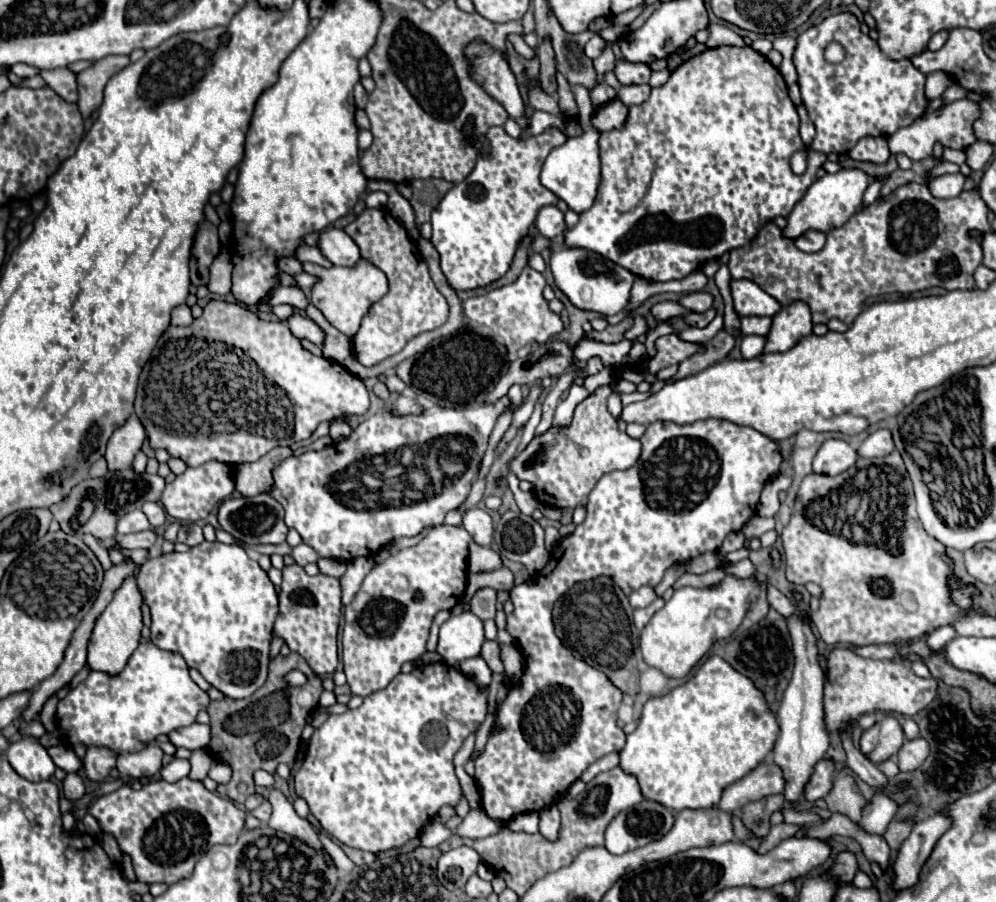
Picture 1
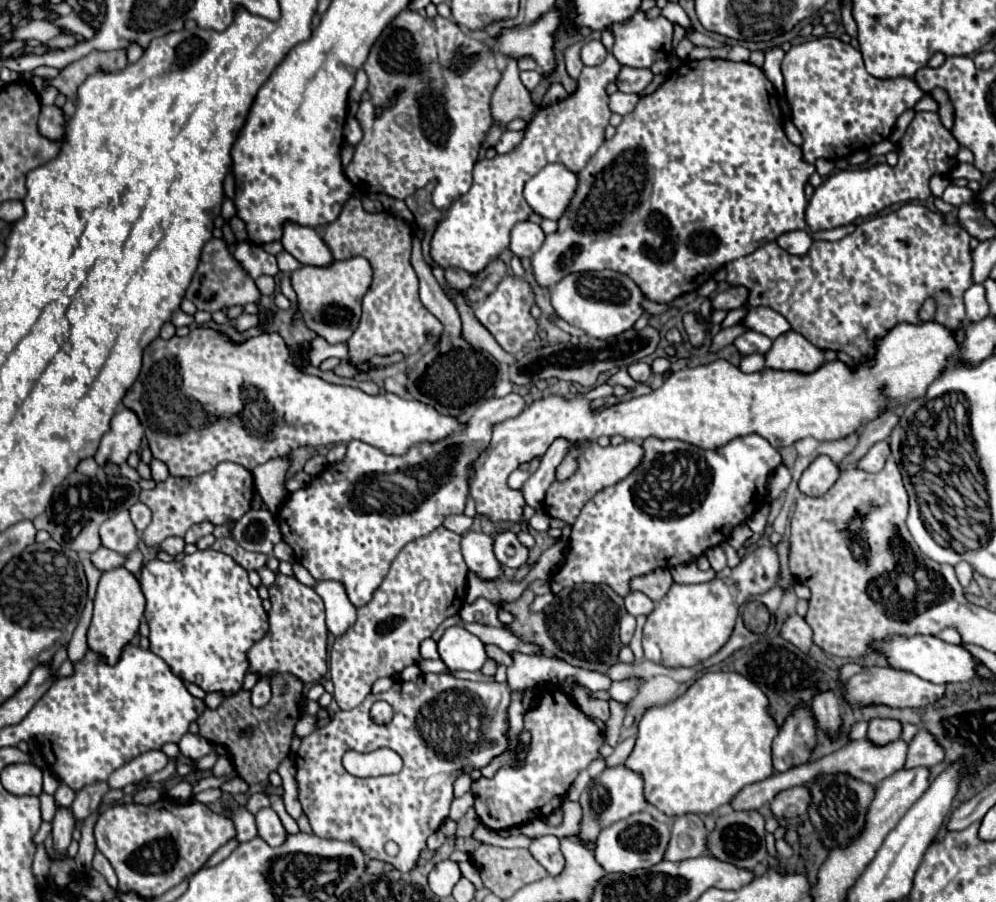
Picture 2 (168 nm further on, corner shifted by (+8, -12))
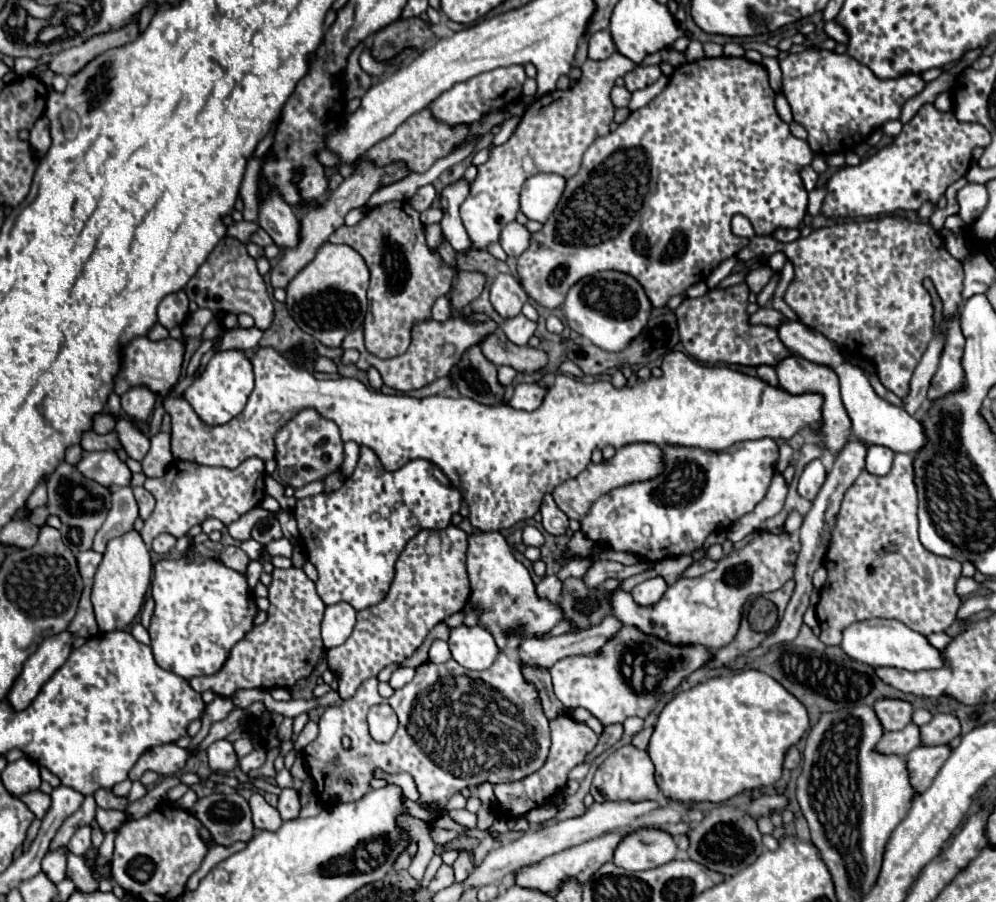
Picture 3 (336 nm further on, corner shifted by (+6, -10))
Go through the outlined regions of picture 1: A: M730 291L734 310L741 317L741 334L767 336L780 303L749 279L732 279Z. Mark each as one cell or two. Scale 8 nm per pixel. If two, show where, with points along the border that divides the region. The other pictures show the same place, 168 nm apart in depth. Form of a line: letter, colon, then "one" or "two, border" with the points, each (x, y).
A: two, border (741, 317), (750, 314), (770, 317)

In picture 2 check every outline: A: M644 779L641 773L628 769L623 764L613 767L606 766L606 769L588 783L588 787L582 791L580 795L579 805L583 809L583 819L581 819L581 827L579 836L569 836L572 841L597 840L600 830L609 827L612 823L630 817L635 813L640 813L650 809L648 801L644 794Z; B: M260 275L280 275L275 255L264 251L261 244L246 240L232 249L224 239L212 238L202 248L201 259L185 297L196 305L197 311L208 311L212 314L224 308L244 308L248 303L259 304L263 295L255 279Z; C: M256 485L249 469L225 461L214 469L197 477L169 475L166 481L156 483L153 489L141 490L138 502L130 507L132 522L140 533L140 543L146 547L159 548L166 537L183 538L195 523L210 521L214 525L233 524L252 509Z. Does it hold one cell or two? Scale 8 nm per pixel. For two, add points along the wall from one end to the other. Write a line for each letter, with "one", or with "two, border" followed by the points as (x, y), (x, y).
A: one
B: two, border (232, 249), (234, 257), (254, 280)
C: two, border (139, 500), (151, 511), (149, 523), (139, 532)

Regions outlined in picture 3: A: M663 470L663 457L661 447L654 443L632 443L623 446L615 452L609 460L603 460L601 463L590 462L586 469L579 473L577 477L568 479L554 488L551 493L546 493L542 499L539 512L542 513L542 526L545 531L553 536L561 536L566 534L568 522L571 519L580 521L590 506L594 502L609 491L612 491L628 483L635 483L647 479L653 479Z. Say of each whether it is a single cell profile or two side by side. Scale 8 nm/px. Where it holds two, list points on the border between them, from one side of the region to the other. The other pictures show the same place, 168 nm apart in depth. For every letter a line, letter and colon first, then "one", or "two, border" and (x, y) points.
A: two, border (551, 493), (556, 506), (569, 519)

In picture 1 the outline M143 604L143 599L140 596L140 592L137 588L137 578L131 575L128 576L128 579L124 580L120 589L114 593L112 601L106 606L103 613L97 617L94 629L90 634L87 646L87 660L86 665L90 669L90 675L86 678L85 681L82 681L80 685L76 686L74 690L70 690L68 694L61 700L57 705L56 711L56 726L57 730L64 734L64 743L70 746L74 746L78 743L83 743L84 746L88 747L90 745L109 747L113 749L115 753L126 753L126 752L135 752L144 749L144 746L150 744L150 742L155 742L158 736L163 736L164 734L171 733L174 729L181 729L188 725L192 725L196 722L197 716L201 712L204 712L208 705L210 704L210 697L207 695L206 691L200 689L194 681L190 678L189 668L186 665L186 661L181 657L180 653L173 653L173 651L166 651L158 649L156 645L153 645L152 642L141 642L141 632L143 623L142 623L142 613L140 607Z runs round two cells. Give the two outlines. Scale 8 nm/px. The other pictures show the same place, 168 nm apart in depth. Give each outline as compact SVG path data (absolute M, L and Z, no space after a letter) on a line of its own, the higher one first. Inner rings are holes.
M133 575L128 576L120 589L114 593L112 601L96 619L87 646L86 665L88 665L90 671L106 673L109 677L116 677L124 670L124 667L128 664L128 659L132 657L139 642L141 642L140 631L143 627L143 617L140 607L142 604L143 599L137 588L137 578Z
M150 641L139 642L138 648L128 659L128 664L116 677L96 671L90 671L89 674L85 681L70 690L57 705L57 730L64 734L64 743L70 746L83 743L86 747L109 747L117 754L140 751L150 742L155 742L158 736L194 724L197 716L210 704L206 691L200 689L190 678L188 665L180 653L158 649Z

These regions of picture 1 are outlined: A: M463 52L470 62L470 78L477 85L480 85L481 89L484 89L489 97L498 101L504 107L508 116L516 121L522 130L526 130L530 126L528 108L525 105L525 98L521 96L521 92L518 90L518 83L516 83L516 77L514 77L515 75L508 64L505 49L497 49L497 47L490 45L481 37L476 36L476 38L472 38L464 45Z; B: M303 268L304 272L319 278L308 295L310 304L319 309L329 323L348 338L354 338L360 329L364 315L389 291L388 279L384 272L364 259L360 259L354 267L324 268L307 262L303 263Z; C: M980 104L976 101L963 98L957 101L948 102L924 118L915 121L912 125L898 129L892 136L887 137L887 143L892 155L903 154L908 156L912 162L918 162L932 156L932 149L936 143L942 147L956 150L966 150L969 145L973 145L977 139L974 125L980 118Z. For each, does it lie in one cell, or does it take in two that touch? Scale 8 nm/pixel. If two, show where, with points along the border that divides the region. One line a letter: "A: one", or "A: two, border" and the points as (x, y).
A: one
B: one
C: one

